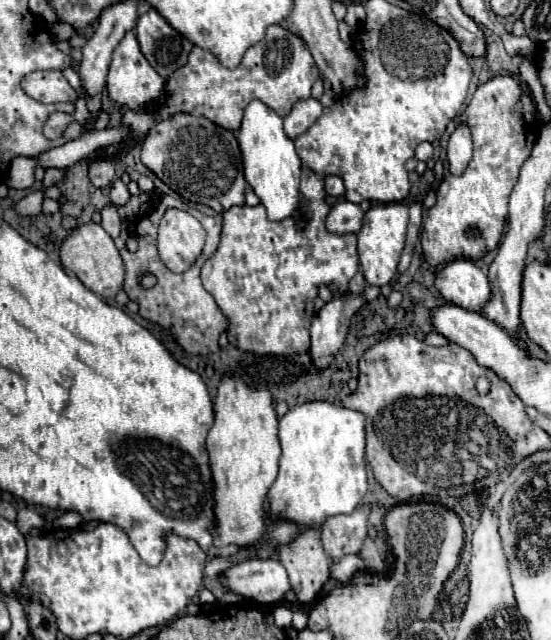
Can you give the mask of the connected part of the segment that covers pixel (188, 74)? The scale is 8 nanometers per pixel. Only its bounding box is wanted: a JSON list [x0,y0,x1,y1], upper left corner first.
[151,25,319,131]

